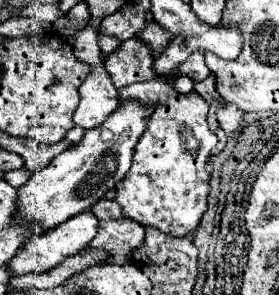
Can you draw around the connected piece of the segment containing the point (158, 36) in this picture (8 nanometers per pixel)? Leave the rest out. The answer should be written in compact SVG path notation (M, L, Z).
M155 21L149 23L141 33L137 33L137 37L143 39L147 45L151 45L153 53L161 53L161 49L167 47L167 41L171 39L171 35L161 25L157 25Z

